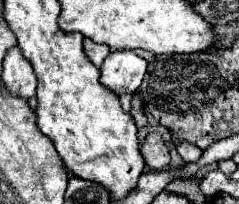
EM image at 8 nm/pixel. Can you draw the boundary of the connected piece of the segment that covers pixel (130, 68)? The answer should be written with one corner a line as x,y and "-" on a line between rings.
112,51
100,67
100,83
118,97
136,93
146,75
146,67
148,63
134,51

